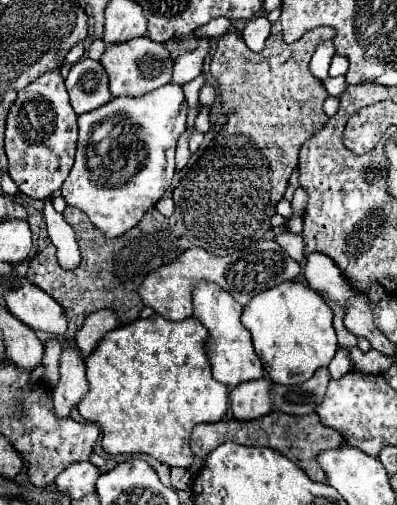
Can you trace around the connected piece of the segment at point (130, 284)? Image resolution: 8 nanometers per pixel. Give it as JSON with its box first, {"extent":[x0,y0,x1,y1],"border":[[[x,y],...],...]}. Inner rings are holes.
{"extent":[26,26,334,342],"border":[[[326,26],[310,30],[308,34],[302,36],[302,40],[294,44],[286,44],[282,40],[282,32],[274,32],[266,40],[262,52],[252,52],[236,32],[228,32],[218,40],[218,50],[214,52],[210,62],[210,74],[216,80],[216,90],[220,94],[220,104],[226,122],[220,126],[210,146],[188,168],[186,172],[188,176],[182,178],[180,184],[176,186],[174,190],[176,208],[170,218],[162,218],[160,214],[158,218],[152,218],[152,214],[146,214],[144,216],[146,222],[138,222],[138,226],[134,226],[120,238],[110,240],[102,236],[102,232],[96,230],[78,208],[66,206],[62,216],[76,232],[76,242],[80,244],[82,256],[80,264],[74,270],[60,268],[56,258],[56,246],[48,244],[30,262],[26,274],[26,278],[34,286],[42,288],[64,308],[68,316],[68,332],[64,334],[66,342],[72,342],[76,332],[82,328],[82,322],[102,308],[114,310],[122,324],[138,320],[144,308],[138,288],[144,282],[146,274],[168,262],[174,262],[174,258],[186,252],[186,248],[204,248],[218,256],[230,256],[248,250],[250,246],[254,246],[254,242],[262,240],[272,230],[270,218],[276,214],[276,204],[284,198],[288,178],[292,170],[298,166],[298,150],[302,148],[302,142],[306,142],[314,132],[318,132],[322,124],[328,120],[328,116],[322,110],[322,104],[326,100],[326,88],[322,80],[310,74],[310,58],[314,54],[316,44],[332,38],[334,30]]]}

